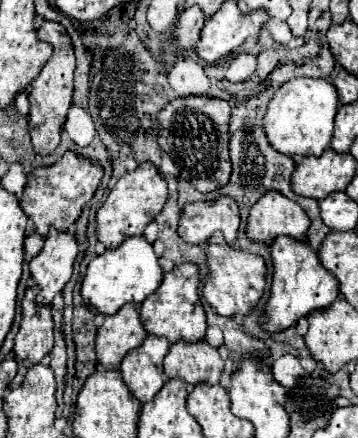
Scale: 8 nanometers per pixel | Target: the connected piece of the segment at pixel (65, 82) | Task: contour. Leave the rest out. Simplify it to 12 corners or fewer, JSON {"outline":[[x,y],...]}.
{"outline":[[56,22],[38,28],[52,44],[28,88],[34,152],[60,142],[72,106],[74,48]]}

